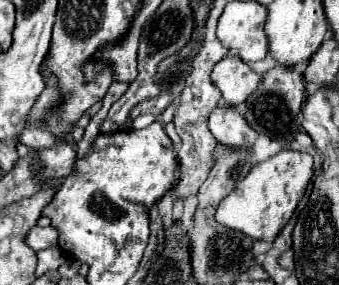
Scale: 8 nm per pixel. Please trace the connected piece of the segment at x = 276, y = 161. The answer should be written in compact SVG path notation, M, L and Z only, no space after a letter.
M283 150L263 162L257 162L255 168L235 186L235 190L221 200L217 208L217 222L239 230L253 240L269 240L273 242L277 234L291 220L299 200L303 198L307 184L313 176L313 158L305 152Z

